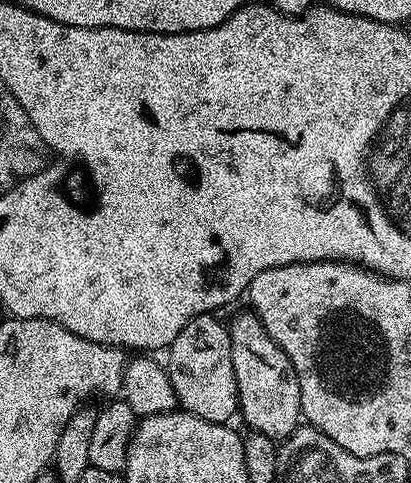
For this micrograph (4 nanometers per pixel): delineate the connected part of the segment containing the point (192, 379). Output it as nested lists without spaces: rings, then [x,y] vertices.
[[[216,315],[196,317],[172,340],[167,350],[168,361],[166,360],[168,378],[174,387],[179,408],[183,412],[192,413],[195,417],[201,417],[204,421],[211,421],[213,425],[231,422],[231,417],[235,418],[238,413],[236,380],[232,366],[232,339],[229,330],[227,328],[224,330],[224,325],[218,318]]]

